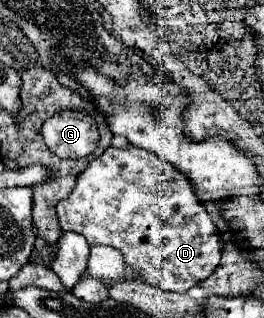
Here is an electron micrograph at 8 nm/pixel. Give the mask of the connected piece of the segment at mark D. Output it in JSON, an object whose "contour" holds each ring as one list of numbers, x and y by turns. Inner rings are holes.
{"contour":[[108,147,98,159,90,161,84,173,78,175,74,191,62,199,56,209,62,231,80,233,90,245,110,245,120,249,126,265,142,271,144,281,158,289,186,293,192,285,206,279,220,263,218,227,196,199,188,177,146,149]]}

